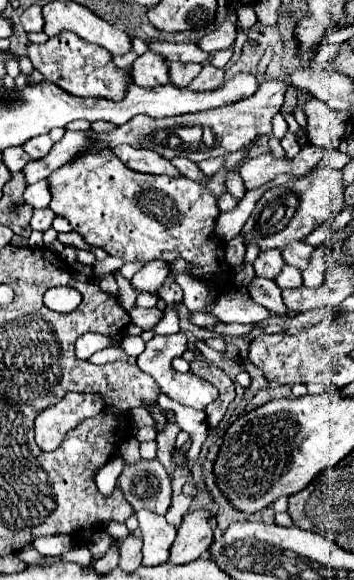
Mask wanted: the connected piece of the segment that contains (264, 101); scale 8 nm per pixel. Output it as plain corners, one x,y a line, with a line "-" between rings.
265,79
259,85
259,91
235,105
211,109
211,111
201,111
201,113
187,113
187,115
177,115
177,117
167,117
167,119
151,119
137,115
135,119
127,121
121,127
115,127
109,133
95,133
93,129
89,131
67,131
65,137
53,145
51,153
45,159
29,161
23,169
27,183
37,183
41,179
47,179
55,169
61,165
73,163
77,157
85,153
97,153
101,149
115,149
117,145
131,145
139,149
151,149
159,153
163,159
173,159
173,157
187,157
195,163
203,159
213,159
221,157
227,153
233,153
253,141
257,135
267,135
269,137
269,147
275,157
281,159
286,157
284,149
281,147
279,139
272,134
272,119
275,113
279,113
283,99
287,93
287,81
281,79

